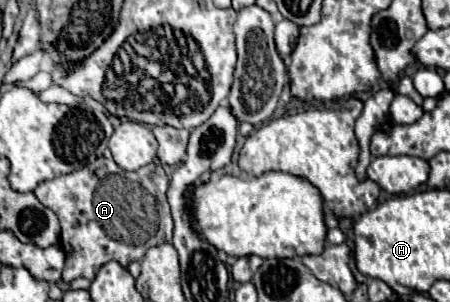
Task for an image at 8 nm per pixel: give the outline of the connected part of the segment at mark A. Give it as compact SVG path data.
M103 156L81 170L75 170L39 184L35 188L35 196L43 206L51 208L61 222L61 248L67 254L63 280L71 282L73 278L79 278L79 276L93 280L97 270L105 262L117 260L123 266L127 266L133 260L141 260L149 250L149 246L163 244L165 240L169 242L173 234L173 220L167 204L167 188L169 188L169 180L163 166L149 164L147 168L137 172L125 172L113 160L107 160Z

